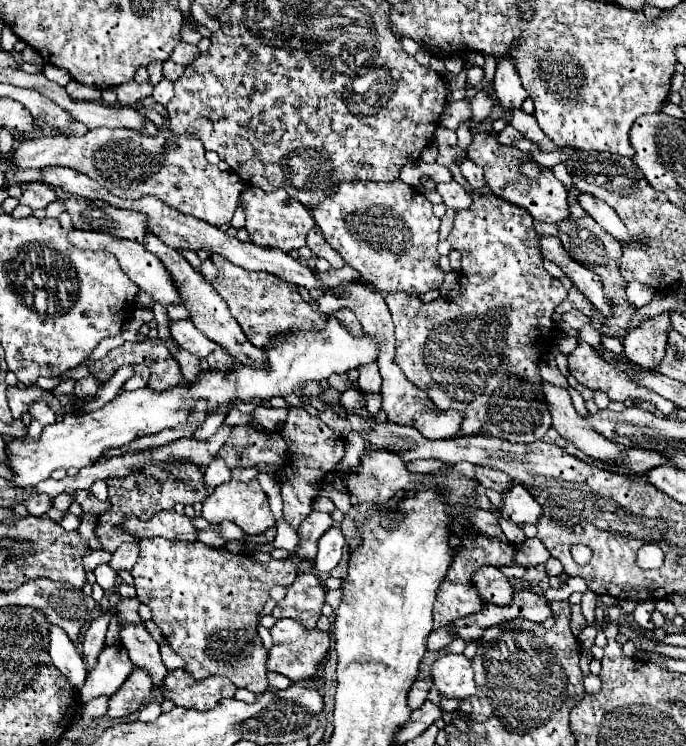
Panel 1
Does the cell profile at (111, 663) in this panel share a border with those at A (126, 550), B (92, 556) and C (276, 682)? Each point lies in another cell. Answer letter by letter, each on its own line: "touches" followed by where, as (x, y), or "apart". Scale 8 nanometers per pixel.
A: apart
B: apart
C: apart

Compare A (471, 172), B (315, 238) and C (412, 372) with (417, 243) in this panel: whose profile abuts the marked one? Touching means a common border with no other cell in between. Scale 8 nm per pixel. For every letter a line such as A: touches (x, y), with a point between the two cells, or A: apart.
A: apart
B: touches (330, 244)
C: touches (403, 291)

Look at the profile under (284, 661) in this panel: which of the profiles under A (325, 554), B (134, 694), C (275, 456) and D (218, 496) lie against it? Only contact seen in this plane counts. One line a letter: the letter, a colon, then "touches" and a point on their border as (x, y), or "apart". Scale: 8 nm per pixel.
A: apart
B: apart
C: apart
D: apart

